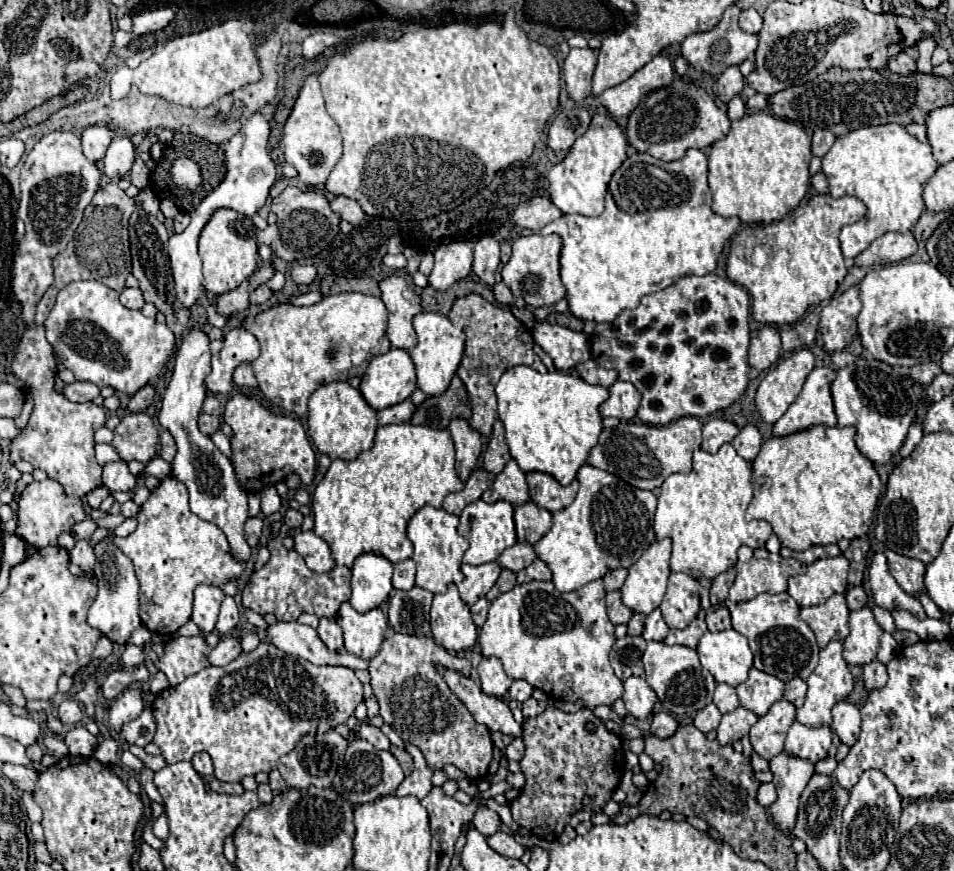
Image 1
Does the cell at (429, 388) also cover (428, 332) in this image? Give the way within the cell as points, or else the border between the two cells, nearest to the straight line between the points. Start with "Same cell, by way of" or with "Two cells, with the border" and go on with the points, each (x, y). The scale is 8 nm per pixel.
Same cell, by way of (431, 361)

